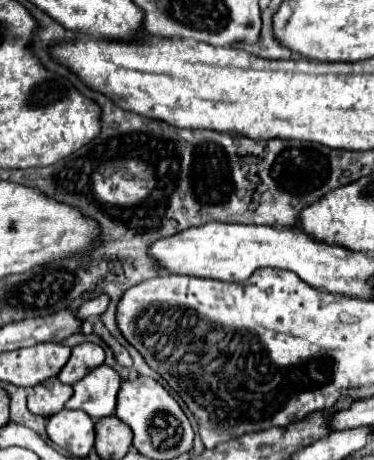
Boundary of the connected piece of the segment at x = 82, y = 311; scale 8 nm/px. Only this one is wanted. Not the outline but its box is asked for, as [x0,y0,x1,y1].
[78,293,110,319]

